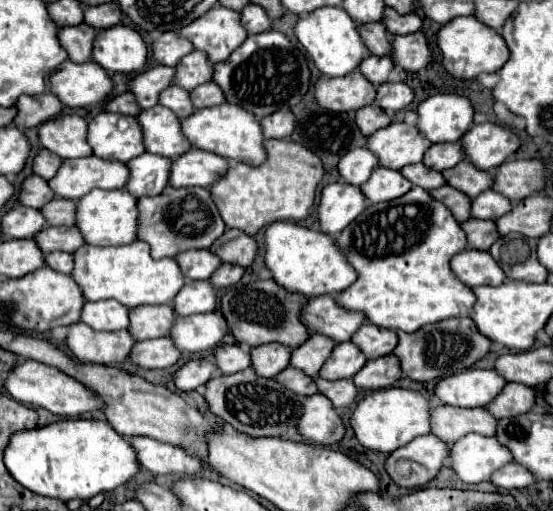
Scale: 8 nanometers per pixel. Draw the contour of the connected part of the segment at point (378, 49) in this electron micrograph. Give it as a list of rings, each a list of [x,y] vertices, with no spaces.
[[[381,21],[361,25],[359,35],[361,35],[365,47],[369,49],[369,53],[373,53],[377,57],[391,55],[391,35],[385,31],[385,25]]]

